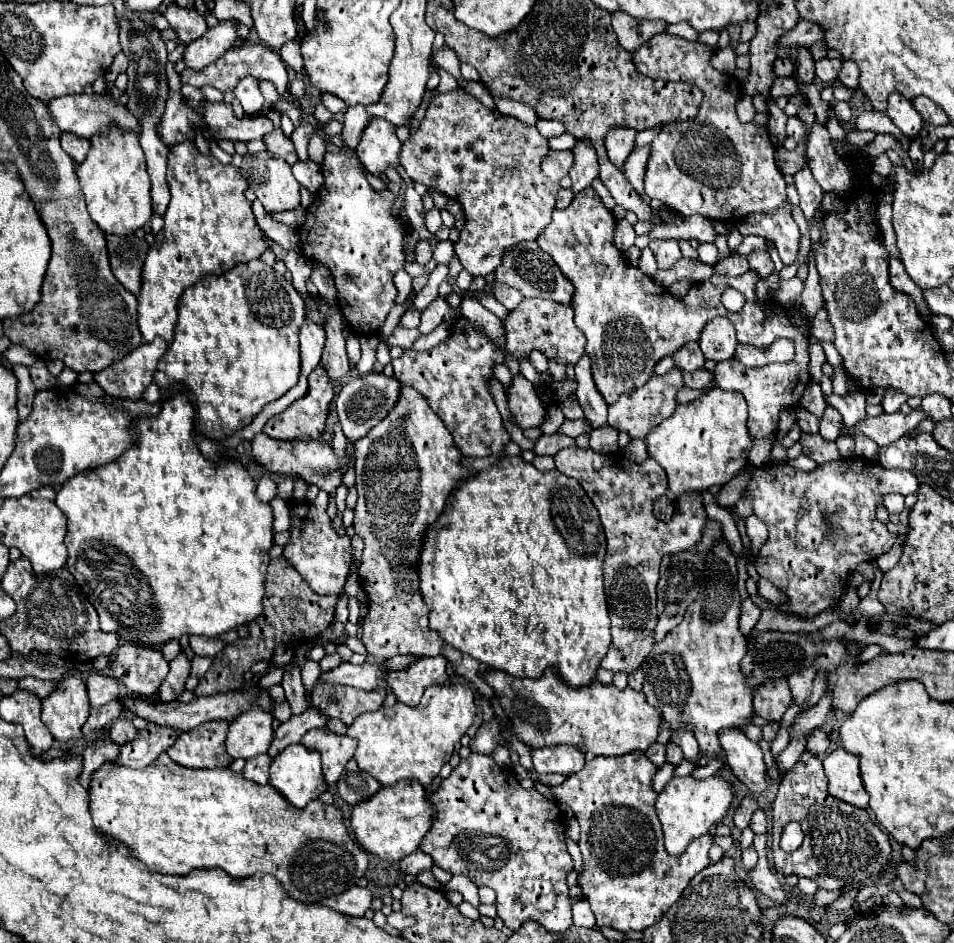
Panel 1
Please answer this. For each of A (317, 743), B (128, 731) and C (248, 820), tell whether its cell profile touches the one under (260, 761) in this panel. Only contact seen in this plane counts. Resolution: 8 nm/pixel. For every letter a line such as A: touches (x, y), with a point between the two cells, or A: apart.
A: apart
B: apart
C: touches (252, 781)

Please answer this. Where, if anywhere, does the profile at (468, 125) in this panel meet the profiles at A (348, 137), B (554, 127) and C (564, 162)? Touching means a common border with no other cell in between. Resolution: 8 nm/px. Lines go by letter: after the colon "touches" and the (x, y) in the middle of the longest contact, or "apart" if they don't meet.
A: apart
B: touches (541, 132)
C: touches (543, 172)

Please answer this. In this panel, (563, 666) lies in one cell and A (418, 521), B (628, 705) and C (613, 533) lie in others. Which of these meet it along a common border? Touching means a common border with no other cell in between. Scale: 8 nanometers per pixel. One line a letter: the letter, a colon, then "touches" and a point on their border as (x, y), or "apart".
A: touches (418, 562)
B: touches (541, 676)
C: touches (593, 505)

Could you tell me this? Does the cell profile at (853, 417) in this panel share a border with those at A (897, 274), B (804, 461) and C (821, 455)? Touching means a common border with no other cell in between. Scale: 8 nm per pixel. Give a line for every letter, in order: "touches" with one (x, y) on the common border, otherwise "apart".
A: apart
B: apart
C: apart

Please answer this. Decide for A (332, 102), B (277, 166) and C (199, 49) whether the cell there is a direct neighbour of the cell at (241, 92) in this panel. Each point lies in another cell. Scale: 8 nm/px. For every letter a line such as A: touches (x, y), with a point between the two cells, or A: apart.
A: apart
B: apart
C: apart

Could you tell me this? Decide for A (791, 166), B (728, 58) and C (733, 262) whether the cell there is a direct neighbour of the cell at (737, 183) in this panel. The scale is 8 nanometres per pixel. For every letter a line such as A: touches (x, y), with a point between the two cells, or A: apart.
A: touches (776, 163)
B: touches (717, 69)
C: apart

